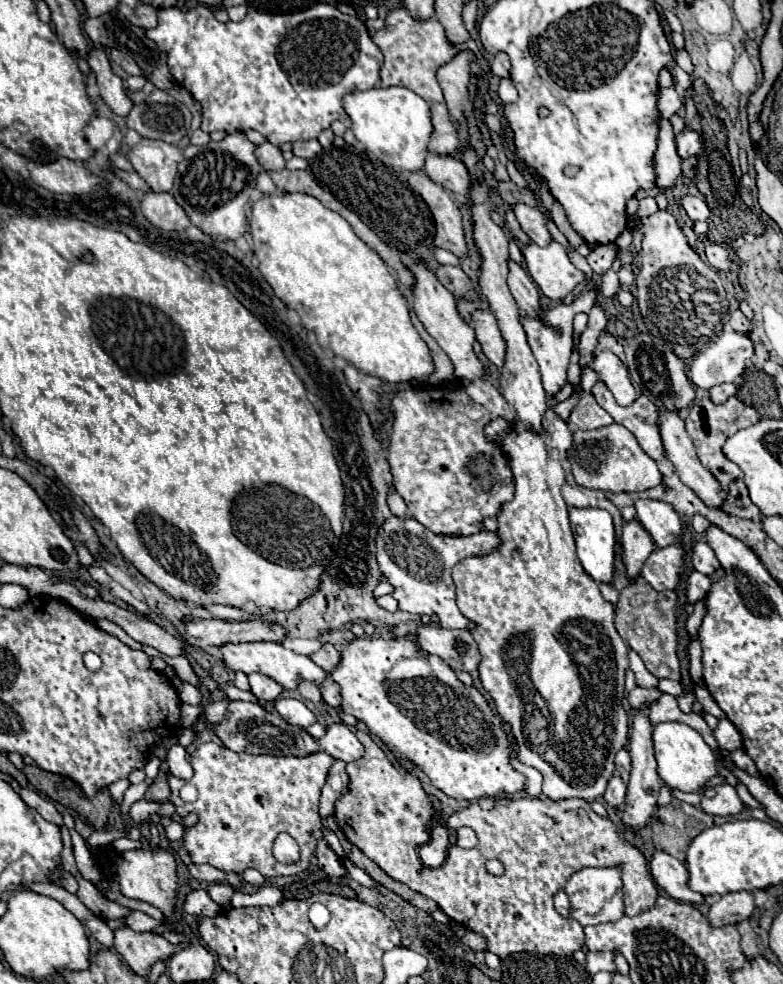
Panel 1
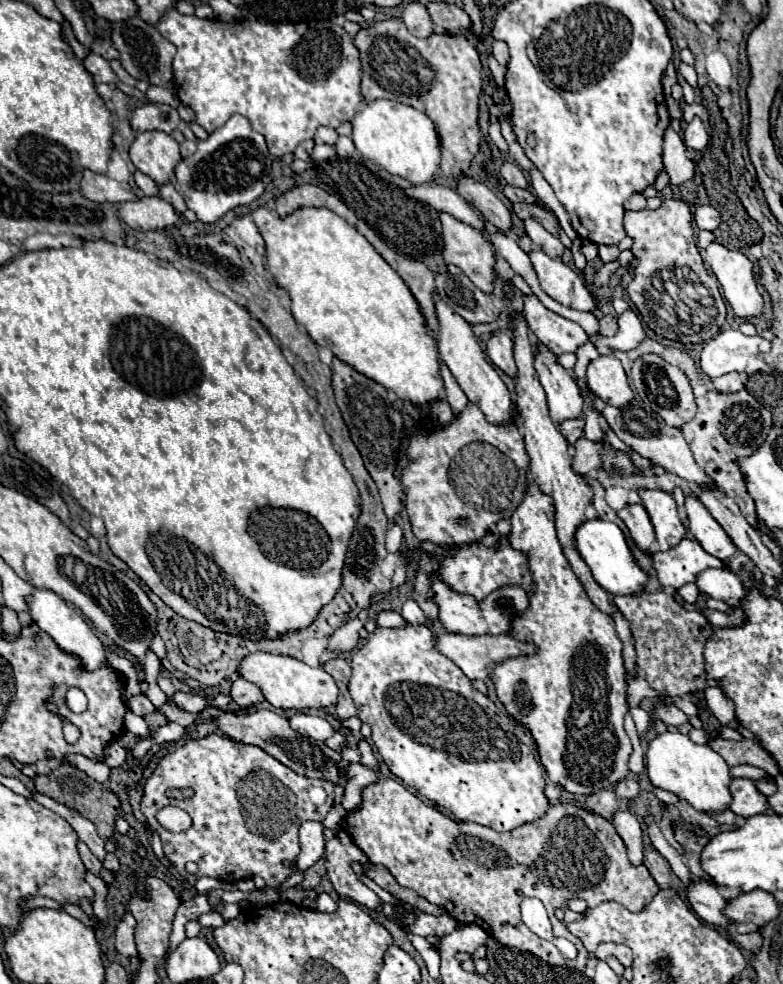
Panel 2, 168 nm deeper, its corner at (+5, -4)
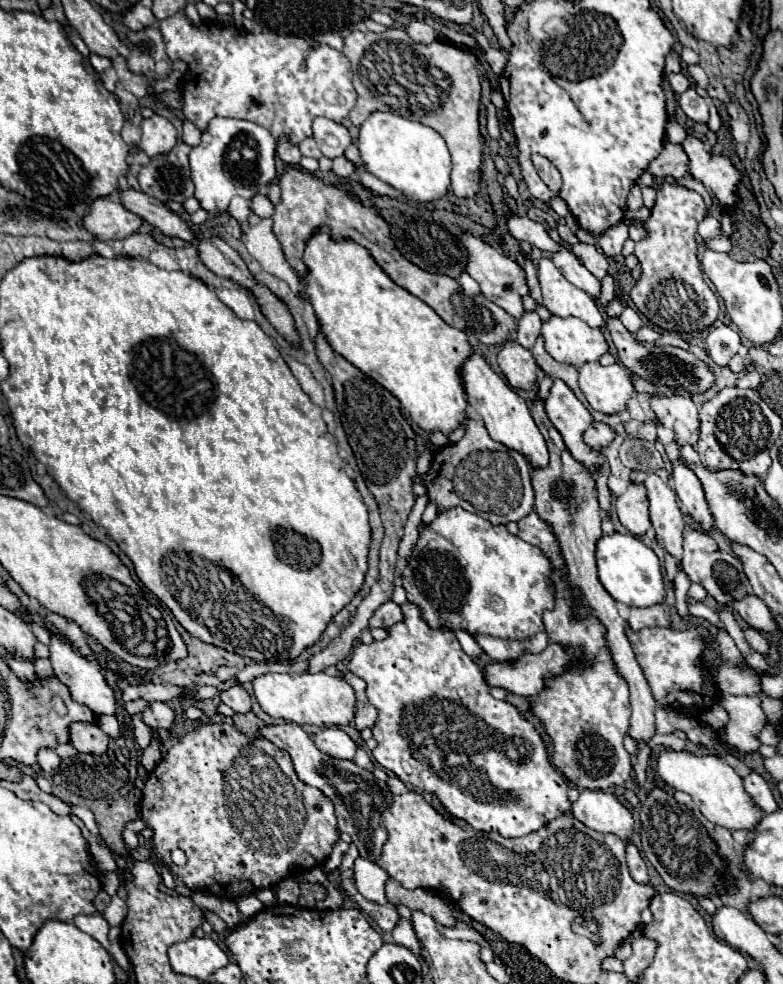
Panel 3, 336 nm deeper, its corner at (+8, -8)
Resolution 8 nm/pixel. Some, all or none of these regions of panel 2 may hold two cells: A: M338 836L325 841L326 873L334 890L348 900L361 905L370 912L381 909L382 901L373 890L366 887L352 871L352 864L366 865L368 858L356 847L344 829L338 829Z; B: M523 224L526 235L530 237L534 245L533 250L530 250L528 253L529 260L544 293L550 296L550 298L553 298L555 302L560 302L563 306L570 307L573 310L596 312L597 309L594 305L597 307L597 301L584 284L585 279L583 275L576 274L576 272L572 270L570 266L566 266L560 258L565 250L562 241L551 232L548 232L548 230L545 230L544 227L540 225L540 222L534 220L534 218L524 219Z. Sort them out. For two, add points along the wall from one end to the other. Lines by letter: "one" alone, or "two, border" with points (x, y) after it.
A: one
B: two, border (534, 246), (538, 246), (551, 257), (559, 258)

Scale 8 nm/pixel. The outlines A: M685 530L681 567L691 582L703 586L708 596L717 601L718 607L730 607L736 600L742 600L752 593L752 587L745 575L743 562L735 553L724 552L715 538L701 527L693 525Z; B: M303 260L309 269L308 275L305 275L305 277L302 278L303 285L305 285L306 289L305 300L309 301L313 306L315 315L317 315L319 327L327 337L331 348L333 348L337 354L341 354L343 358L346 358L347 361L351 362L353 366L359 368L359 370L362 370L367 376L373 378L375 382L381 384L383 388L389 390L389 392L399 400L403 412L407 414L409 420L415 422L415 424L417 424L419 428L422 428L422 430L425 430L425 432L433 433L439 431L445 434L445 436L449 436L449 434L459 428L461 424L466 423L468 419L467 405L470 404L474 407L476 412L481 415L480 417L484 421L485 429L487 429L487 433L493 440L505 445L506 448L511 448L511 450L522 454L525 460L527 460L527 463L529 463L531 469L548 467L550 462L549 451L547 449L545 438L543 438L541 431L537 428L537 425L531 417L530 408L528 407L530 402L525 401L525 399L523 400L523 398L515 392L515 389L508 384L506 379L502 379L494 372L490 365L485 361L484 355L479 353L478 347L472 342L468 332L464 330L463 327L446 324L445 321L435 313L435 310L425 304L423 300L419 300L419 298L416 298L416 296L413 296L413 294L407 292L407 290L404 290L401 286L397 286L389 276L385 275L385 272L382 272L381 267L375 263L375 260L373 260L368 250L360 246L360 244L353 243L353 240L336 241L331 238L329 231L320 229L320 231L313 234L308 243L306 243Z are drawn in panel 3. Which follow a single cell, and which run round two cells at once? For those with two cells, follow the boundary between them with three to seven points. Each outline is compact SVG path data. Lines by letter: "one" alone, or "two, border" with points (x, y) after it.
A: one
B: two, border (478, 352), (475, 352), (459, 369), (468, 403)

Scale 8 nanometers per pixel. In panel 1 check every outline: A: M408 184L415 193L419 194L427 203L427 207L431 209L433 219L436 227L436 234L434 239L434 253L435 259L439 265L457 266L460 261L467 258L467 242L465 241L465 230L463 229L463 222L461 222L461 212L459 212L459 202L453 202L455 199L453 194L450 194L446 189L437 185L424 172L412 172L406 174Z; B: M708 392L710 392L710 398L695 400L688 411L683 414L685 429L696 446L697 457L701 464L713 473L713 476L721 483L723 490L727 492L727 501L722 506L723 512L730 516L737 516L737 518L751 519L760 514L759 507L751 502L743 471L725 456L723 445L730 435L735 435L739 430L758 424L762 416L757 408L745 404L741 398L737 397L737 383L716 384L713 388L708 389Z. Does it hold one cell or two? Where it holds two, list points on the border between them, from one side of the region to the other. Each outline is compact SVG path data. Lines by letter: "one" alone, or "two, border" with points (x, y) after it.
A: two, border (434, 247), (441, 247), (450, 251), (459, 261)
B: two, border (735, 395), (731, 395), (721, 403), (714, 403), (709, 399)

